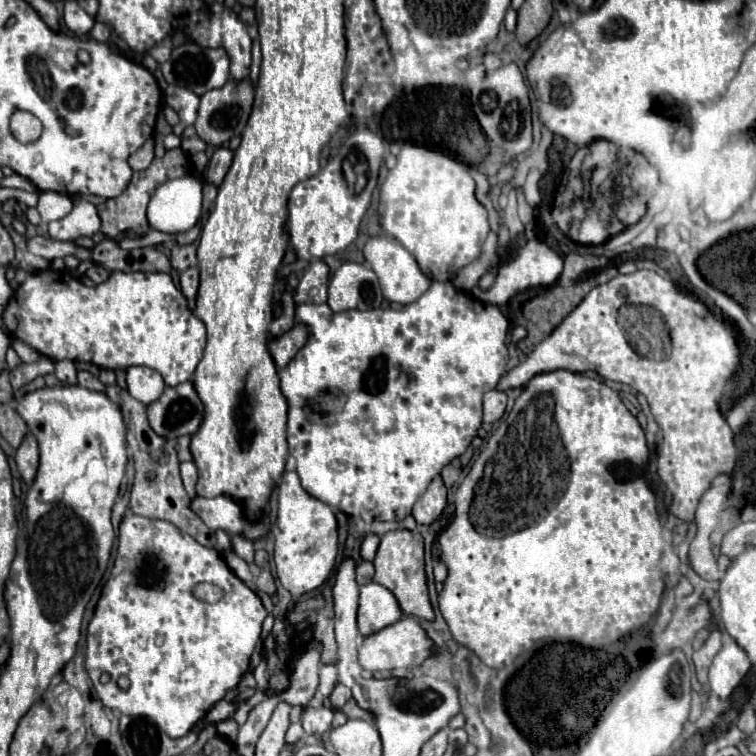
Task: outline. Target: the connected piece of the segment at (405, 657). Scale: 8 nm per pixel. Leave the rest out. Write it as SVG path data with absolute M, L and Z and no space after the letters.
M401 617L401 623L387 625L385 629L371 633L369 637L363 637L363 643L359 645L358 651L355 651L355 661L357 665L365 671L376 671L374 678L385 679L391 677L413 677L413 668L421 667L421 664L431 653L435 653L433 641L427 637L427 633L421 629L421 625L413 617Z

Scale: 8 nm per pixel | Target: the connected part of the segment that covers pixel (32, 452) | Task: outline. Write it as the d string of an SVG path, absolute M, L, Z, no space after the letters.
M27 433L23 443L19 445L19 449L15 453L15 463L17 463L17 469L23 477L23 481L27 485L31 485L35 479L37 467L39 467L39 449L37 449L37 441L31 433Z

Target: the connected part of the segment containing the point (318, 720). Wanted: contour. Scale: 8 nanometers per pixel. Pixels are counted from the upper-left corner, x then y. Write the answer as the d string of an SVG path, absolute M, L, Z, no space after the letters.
M305 707L301 715L301 725L305 733L321 735L331 729L331 721L333 721L333 711L325 707Z

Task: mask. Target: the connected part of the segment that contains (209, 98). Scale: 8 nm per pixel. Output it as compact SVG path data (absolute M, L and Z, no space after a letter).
M229 79L221 89L211 89L209 93L205 93L201 97L199 115L195 121L197 135L209 145L215 145L215 147L227 145L235 135L239 135L245 129L251 113L251 105L253 105L253 95L255 95L255 89L249 79L243 79L243 81Z

